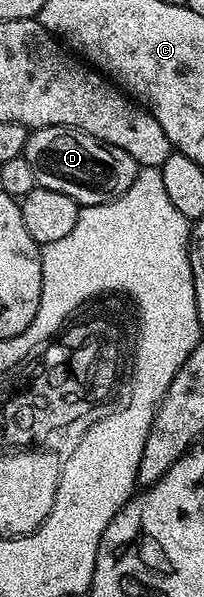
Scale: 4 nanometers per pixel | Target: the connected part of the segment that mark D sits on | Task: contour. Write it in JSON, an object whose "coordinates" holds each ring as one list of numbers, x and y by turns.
{"coordinates":[[45,126,31,130,24,156,28,164,32,164,32,172,36,172,38,185,72,196,79,207,99,206,116,200,132,188,140,169,138,161,124,152,124,148,109,146,107,142,70,126]]}

